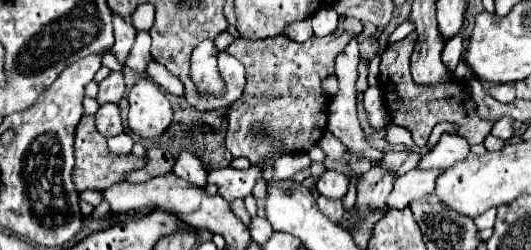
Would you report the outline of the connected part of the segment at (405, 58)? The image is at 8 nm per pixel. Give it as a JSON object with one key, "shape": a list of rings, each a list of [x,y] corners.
{"shape":[[[408,34],[404,40],[388,44],[386,50],[380,54],[380,90],[386,102],[386,108],[392,114],[394,124],[404,126],[412,132],[416,146],[424,148],[432,128],[438,122],[454,122],[458,124],[458,134],[464,136],[470,144],[482,144],[484,138],[490,134],[494,122],[482,120],[474,114],[474,102],[470,98],[470,88],[460,82],[448,82],[434,92],[426,92],[426,88],[418,88],[410,76],[410,56],[416,42],[416,34]]]}

